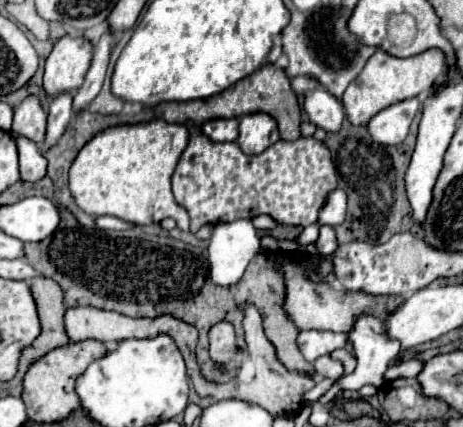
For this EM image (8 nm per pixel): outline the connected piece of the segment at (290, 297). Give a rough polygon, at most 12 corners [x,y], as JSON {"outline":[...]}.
{"outline":[[293,260],[285,312],[299,330],[349,332],[357,314],[385,320],[401,296],[315,284]]}

